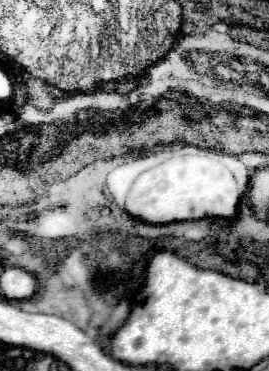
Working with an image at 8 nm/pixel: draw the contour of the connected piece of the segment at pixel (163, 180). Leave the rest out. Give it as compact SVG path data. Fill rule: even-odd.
M186 145L180 153L136 179L126 199L126 211L146 223L174 223L204 217L232 219L236 217L238 201L244 191L244 185L236 181L234 157L236 155L222 151Z

